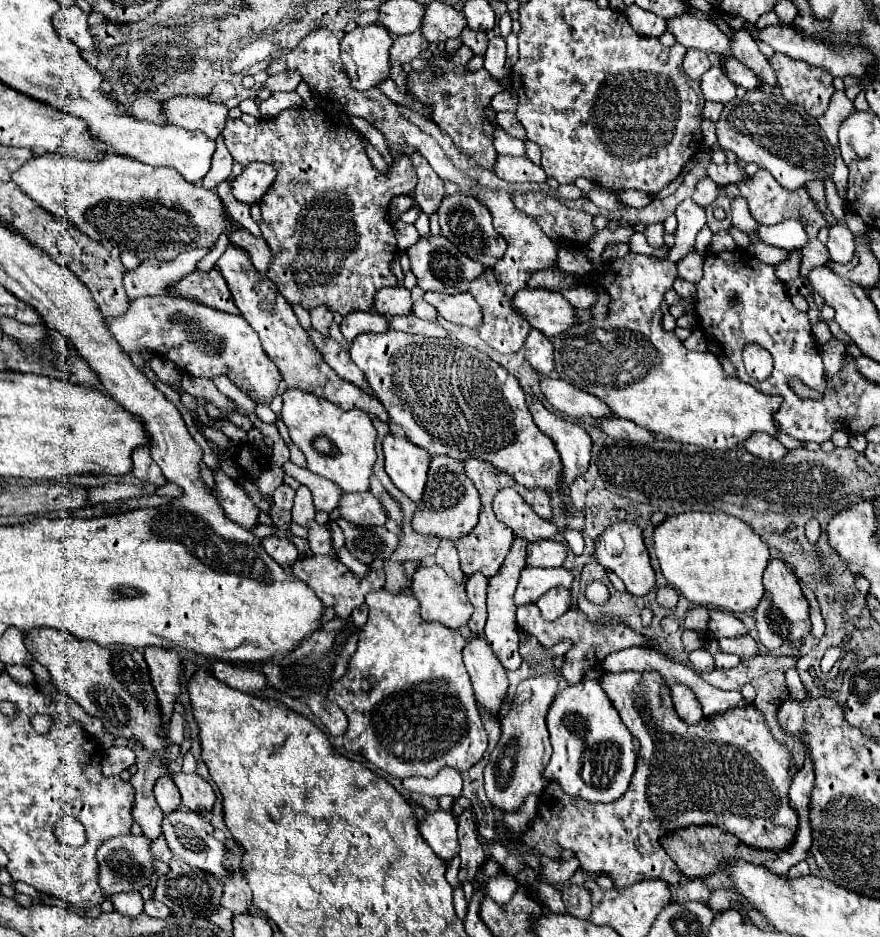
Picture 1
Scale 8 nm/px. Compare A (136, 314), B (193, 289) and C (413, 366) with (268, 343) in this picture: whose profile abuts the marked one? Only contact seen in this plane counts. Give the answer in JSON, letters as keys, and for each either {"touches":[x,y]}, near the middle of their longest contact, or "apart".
{"A":{"touches":[261,345]},"B":{"touches":[229,290]},"C":{"touches":[345,379]}}

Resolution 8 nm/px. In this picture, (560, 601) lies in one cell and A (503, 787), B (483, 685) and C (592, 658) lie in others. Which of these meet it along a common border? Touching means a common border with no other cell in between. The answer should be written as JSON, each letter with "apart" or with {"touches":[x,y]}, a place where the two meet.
{"A":"apart","B":"apart","C":{"touches":[546,619]}}

